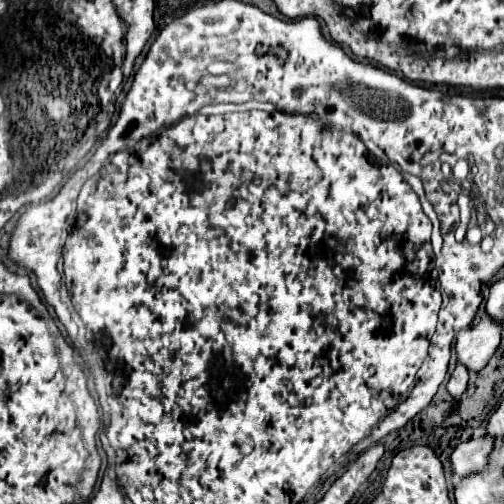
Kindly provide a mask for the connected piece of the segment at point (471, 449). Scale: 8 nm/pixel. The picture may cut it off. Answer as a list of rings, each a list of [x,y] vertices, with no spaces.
[[[482,435],[460,443],[452,453],[452,471],[464,479],[474,473],[480,473],[490,463],[490,453],[494,451],[494,437]]]

